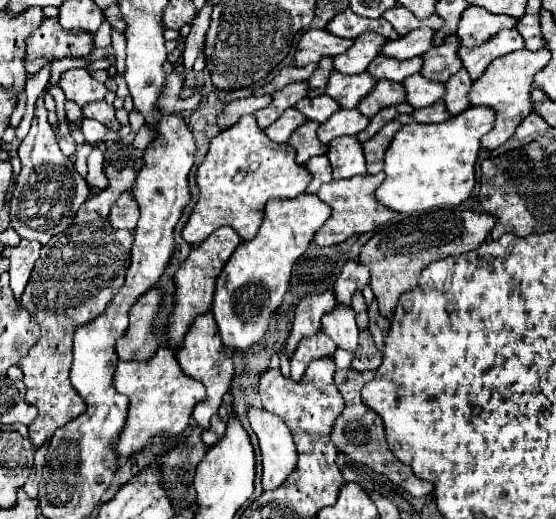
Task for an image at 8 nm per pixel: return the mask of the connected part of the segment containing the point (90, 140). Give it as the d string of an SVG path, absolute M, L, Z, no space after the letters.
M84 119L84 121L82 121L82 133L84 133L84 139L86 139L88 145L96 145L100 139L106 137L108 129L106 129L100 121Z

